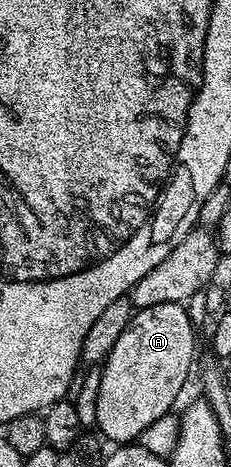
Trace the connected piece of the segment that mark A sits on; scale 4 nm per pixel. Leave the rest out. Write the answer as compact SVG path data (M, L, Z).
M179 303L151 305L134 310L131 321L115 349L106 357L101 371L101 384L97 387L97 427L113 442L113 445L129 445L137 441L143 431L159 417L174 410L173 402L181 395L189 370L193 367L193 327L194 320L189 318L186 308Z

